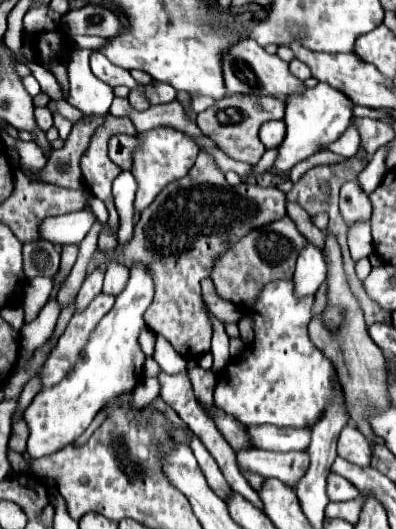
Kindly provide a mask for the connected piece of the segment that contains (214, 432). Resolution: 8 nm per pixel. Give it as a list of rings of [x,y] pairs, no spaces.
[[[182,372],[182,374],[176,374],[176,376],[168,376],[168,374],[160,374],[158,376],[158,380],[160,380],[160,386],[162,386],[162,390],[160,390],[160,396],[164,398],[164,402],[166,404],[170,404],[178,414],[180,414],[180,418],[192,428],[192,432],[202,440],[202,444],[206,446],[206,450],[214,456],[214,460],[218,462],[218,466],[220,466],[220,470],[222,470],[222,474],[224,474],[224,478],[226,478],[226,482],[230,484],[230,488],[236,492],[236,494],[240,494],[240,496],[244,496],[248,502],[252,502],[256,508],[264,508],[264,504],[262,504],[262,500],[260,500],[260,496],[258,496],[258,492],[256,490],[252,490],[250,488],[250,484],[246,482],[246,478],[240,474],[240,470],[238,470],[238,462],[236,462],[236,454],[234,454],[234,450],[230,448],[230,444],[226,442],[226,438],[222,436],[222,432],[218,430],[218,426],[216,426],[216,422],[212,420],[212,416],[204,410],[204,408],[200,408],[200,404],[196,402],[196,398],[194,398],[194,392],[192,392],[192,384],[190,384],[190,380],[188,380],[188,376],[186,376],[186,372]]]

